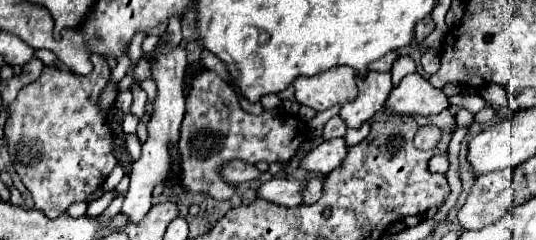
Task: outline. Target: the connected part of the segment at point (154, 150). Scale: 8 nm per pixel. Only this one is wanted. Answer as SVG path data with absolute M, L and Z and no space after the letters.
M159 45L153 51L155 65L153 65L153 79L157 83L157 101L153 103L153 115L147 121L147 141L143 143L141 157L133 163L131 171L131 183L129 191L125 195L125 203L121 207L121 213L125 213L131 221L139 223L147 211L151 209L151 193L157 183L165 181L171 171L171 147L179 143L179 129L185 113L185 97L183 97L183 73L187 67L187 51L177 49L159 49Z

